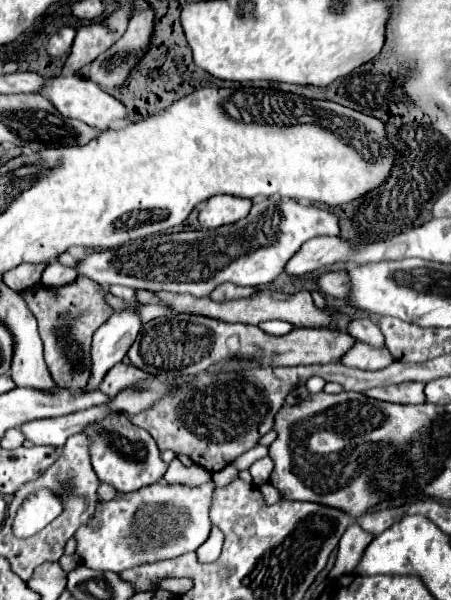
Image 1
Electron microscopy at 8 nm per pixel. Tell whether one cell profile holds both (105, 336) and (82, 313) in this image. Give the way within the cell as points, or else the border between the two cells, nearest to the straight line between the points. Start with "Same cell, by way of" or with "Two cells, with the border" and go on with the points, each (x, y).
Two cells, with the border (84, 387), (89, 379), (89, 368), (91, 367), (89, 352), (93, 336), (101, 326), (104, 326), (104, 323), (108, 322), (108, 319), (115, 312)

